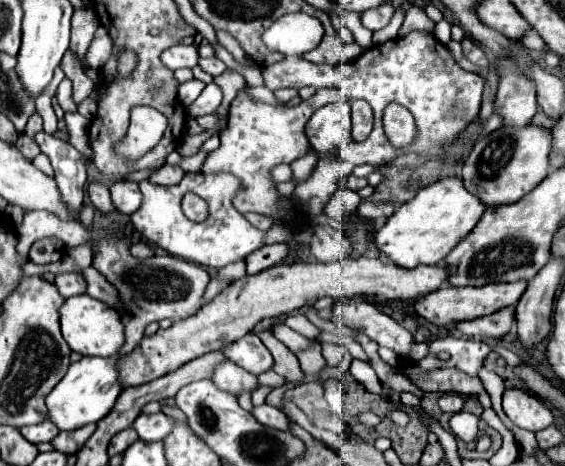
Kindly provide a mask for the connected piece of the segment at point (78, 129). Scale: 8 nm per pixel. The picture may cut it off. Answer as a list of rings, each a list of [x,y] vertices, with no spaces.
[[[78,112],[65,113],[64,119],[70,138],[68,142],[81,152],[87,160],[91,160],[93,151],[88,144],[90,121]]]

